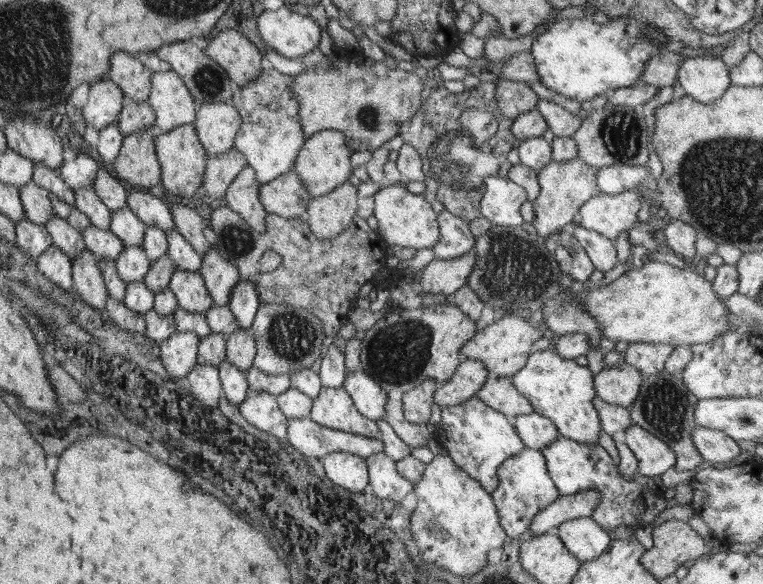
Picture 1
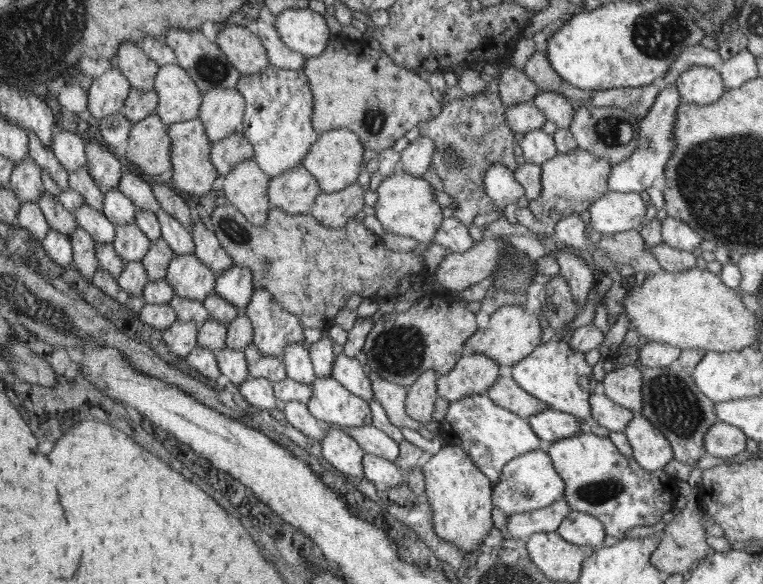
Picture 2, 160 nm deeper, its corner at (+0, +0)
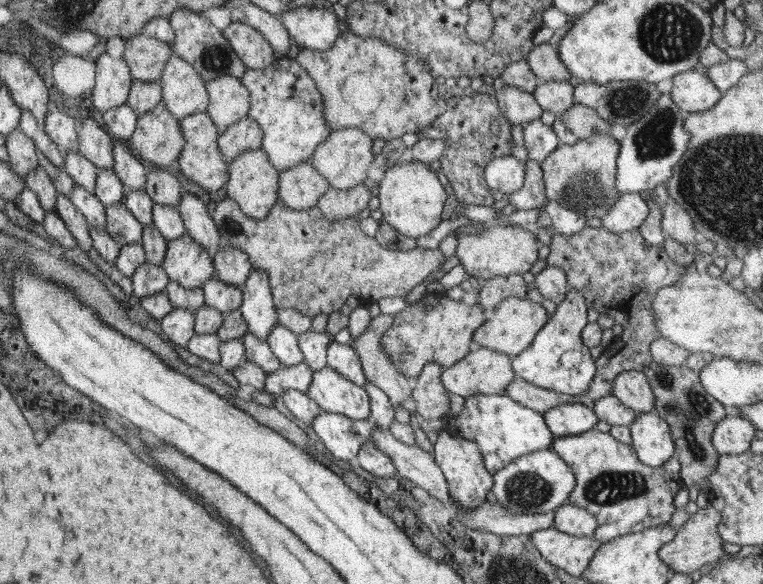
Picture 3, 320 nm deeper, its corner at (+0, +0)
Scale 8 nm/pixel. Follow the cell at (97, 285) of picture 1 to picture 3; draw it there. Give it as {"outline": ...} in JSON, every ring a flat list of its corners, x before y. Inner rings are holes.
{"outline":[[57,193,56,210,62,218,66,228,76,239,78,247,88,252,93,247,93,242,89,233,89,227,84,216,78,212,75,204,65,194]]}

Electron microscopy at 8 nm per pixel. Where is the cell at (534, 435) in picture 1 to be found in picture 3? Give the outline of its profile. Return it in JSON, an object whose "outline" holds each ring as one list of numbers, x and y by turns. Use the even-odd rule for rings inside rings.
{"outline":[[574,402,548,409,544,418,553,438,582,434,595,428,599,418,591,404]]}

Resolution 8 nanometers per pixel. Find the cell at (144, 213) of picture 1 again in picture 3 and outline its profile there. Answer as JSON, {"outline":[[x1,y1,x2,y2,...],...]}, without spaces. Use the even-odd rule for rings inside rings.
{"outline":[[114,141,114,171,126,192,145,190,146,168,136,160,126,142]]}

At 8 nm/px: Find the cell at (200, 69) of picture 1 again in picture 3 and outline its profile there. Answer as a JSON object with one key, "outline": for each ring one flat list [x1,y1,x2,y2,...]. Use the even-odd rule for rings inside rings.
{"outline":[[180,9,169,16,169,23,175,32,173,50,175,55,188,61,206,81,217,79,222,75,238,77,247,71,247,67,240,60,237,52,233,51,228,39,223,35,210,19,202,14,194,14,191,10]]}

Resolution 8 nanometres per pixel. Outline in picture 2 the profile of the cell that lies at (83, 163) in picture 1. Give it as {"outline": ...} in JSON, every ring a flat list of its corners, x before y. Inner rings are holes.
{"outline":[[59,126,51,146,52,153,68,174,87,166,85,141,76,127,63,129]]}

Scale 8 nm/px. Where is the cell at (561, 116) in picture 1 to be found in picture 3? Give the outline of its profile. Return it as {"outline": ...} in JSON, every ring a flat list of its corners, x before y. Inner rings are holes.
{"outline":[[569,81,539,82,532,95,542,110,554,112,557,118,575,102,573,83]]}

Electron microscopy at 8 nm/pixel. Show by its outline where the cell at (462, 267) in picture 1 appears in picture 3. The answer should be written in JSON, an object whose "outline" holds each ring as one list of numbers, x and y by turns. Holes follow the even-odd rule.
{"outline":[[494,225,480,234,464,232,459,236,455,252,465,272,483,282,496,276,508,277,528,272,543,250,535,236,534,232,522,230,516,226]]}

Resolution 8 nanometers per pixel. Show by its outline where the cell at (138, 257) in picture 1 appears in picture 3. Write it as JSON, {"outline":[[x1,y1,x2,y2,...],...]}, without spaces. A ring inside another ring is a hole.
{"outline":[[122,201,105,207,105,212,107,215,105,231,120,246,141,242,143,225,132,216]]}

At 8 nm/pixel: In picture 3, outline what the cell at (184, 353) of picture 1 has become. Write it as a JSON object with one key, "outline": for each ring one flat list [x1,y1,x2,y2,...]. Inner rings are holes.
{"outline":[[173,308,161,321,160,326,173,346,188,344,195,335,195,315,189,308]]}

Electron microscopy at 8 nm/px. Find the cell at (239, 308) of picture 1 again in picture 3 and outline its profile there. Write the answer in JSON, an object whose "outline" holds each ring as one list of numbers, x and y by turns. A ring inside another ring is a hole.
{"outline":[[222,241,220,245,212,255,215,278,242,291,248,275,254,269,249,256,232,243]]}

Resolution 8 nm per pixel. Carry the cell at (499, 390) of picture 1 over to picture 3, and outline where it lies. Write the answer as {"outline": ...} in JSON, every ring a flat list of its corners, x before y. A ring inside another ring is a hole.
{"outline":[[586,226,574,236,554,233,546,250,547,264,560,266,567,276,569,289,580,291,588,309,594,308,599,314,606,314,620,324,623,332,605,348,595,360,596,372,588,385,587,393,572,396,540,388,516,376,507,386,505,394,520,404,544,414,548,409,561,404,585,402,591,404,595,400,612,394,616,377,625,370,644,370,652,363,650,345,661,336,655,325,652,299,664,287,678,282,688,267,678,265,670,259,664,247,647,245,638,229,622,234,610,232,603,227]]}

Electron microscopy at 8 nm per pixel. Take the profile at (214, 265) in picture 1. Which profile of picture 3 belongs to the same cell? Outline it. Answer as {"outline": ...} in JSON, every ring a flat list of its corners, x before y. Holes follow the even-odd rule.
{"outline":[[192,193,182,194,178,212,187,230,186,234,213,255,221,247,222,238,205,204]]}

